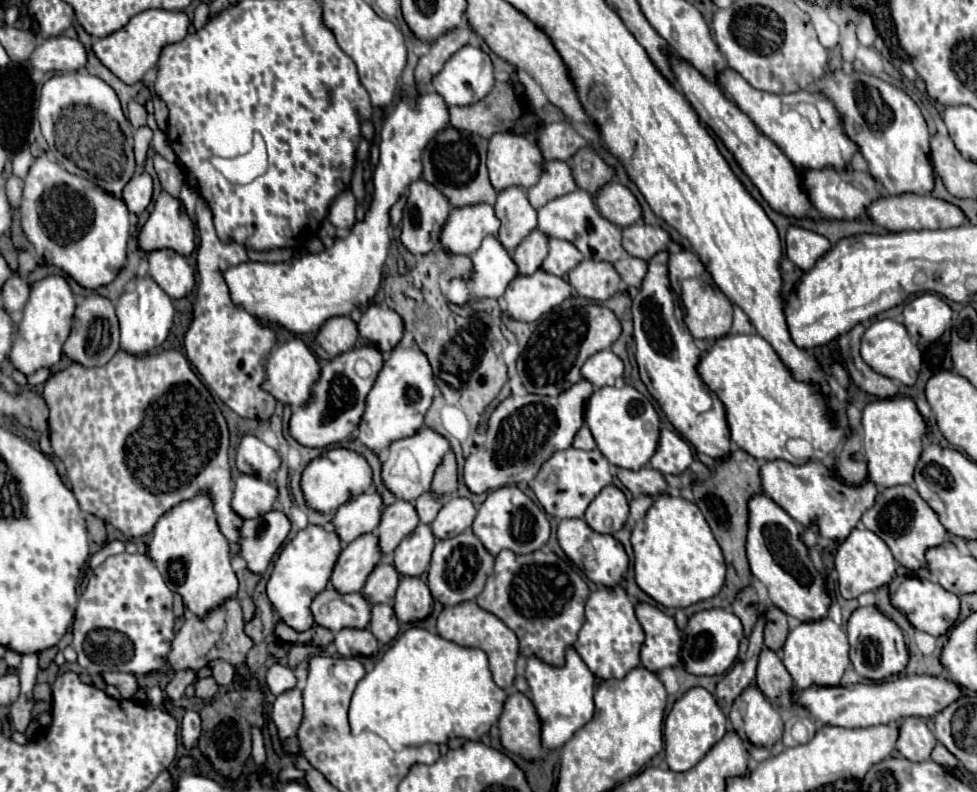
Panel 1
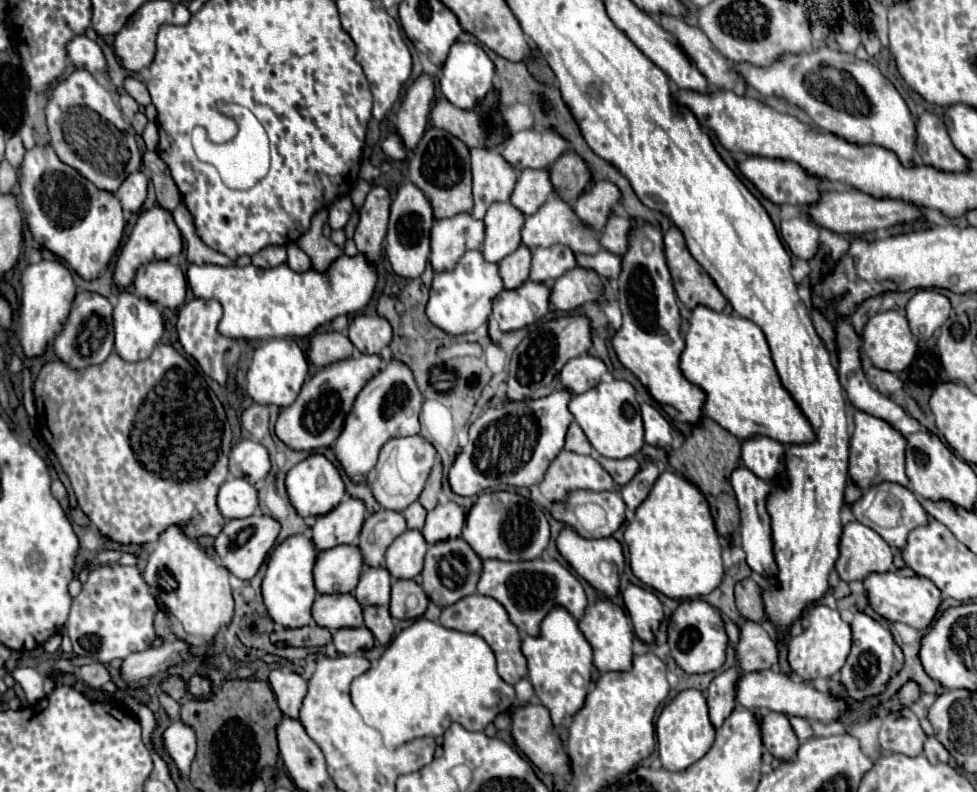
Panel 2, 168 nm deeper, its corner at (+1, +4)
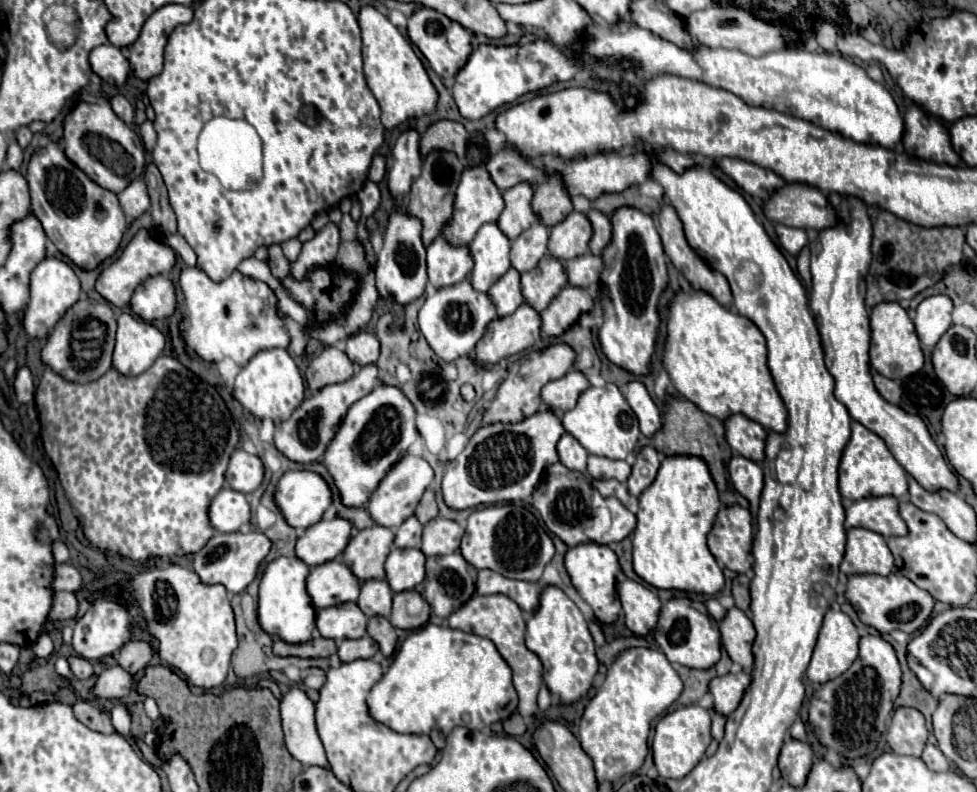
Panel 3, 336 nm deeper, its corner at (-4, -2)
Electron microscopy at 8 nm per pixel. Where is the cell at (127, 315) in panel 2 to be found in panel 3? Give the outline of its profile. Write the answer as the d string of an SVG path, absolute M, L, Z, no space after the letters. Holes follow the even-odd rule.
M122 313L118 317L112 365L122 375L140 375L160 357L164 343L166 339L158 327L152 327L132 313Z

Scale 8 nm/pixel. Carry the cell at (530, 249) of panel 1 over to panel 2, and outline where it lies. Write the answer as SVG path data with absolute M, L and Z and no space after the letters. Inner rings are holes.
M519 247L515 253L499 261L499 275L503 279L505 289L517 289L529 279L529 263L531 251L527 247Z

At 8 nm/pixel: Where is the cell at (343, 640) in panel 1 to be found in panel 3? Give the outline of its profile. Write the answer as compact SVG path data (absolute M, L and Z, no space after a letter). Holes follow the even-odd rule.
M368 635L360 639L342 639L338 641L338 657L344 663L356 661L356 659L370 659L378 651L378 643L370 639Z

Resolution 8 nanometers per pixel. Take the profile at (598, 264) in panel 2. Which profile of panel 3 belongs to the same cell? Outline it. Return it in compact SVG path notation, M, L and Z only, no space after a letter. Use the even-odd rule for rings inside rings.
M578 255L566 261L566 269L568 269L570 285L588 289L600 281L604 261L598 255Z

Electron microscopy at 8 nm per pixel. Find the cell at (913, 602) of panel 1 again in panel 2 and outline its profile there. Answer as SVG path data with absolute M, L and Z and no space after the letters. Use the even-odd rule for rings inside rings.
M909 567L885 571L885 573L871 573L869 577L865 577L863 587L869 599L869 605L873 607L875 613L879 613L887 621L893 621L893 623L899 621L915 629L927 629L941 605L941 591L933 585L933 581L919 577Z

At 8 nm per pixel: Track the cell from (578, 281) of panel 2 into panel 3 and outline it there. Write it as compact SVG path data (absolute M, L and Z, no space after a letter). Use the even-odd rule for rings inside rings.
M566 285L542 311L542 331L546 335L562 335L572 323L578 321L578 317L584 311L590 311L594 307L592 297L584 287Z

